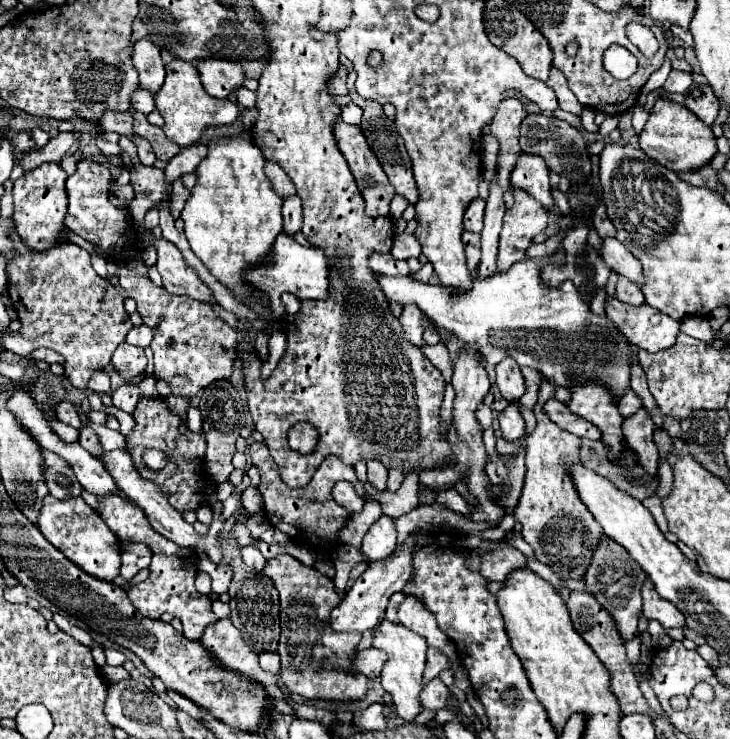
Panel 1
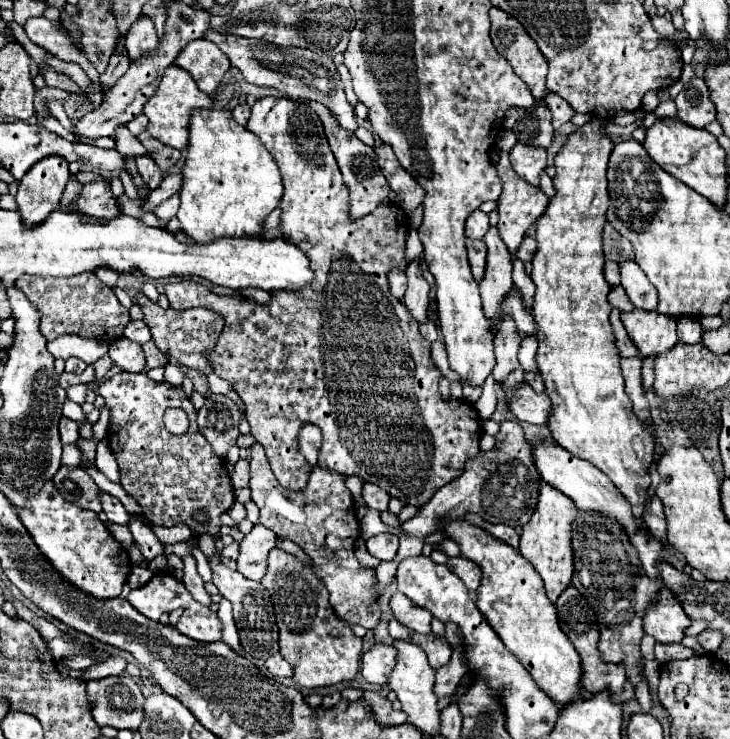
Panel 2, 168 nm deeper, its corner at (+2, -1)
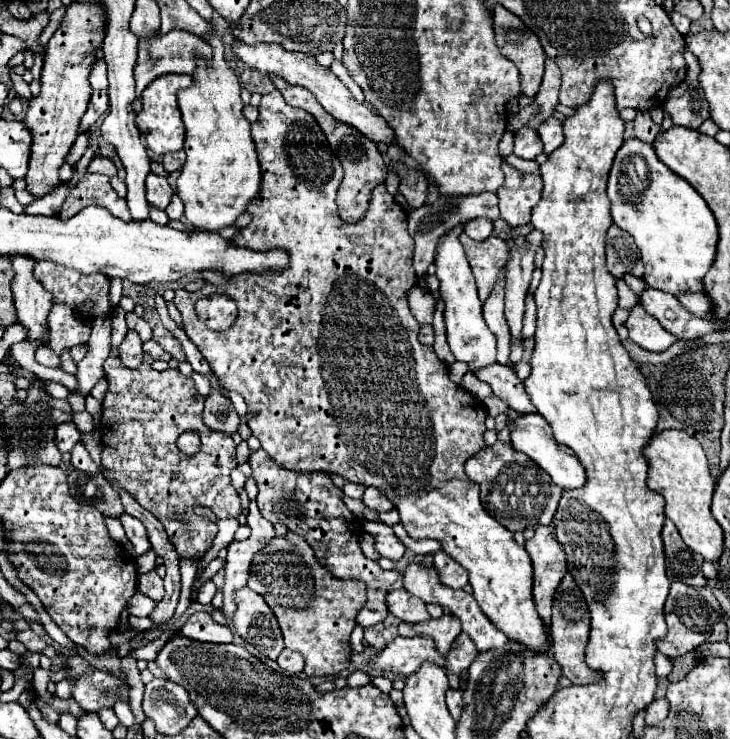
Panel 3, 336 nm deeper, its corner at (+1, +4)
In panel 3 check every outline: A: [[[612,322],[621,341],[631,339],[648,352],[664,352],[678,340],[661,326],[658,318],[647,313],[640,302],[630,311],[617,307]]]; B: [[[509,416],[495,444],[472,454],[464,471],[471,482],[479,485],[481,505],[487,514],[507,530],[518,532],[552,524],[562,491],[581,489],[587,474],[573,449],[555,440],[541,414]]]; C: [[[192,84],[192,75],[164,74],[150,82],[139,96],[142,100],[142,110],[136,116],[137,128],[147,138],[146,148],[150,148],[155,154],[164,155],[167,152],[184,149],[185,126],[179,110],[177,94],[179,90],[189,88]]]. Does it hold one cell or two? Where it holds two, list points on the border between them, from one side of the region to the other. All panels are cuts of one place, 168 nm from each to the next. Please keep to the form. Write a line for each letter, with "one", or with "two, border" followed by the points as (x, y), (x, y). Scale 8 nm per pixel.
A: two, border (630, 311), (624, 321), (629, 338)
B: two, border (517, 416), (511, 423), (509, 434), (511, 445), (518, 451), (525, 453), (561, 491)
C: one

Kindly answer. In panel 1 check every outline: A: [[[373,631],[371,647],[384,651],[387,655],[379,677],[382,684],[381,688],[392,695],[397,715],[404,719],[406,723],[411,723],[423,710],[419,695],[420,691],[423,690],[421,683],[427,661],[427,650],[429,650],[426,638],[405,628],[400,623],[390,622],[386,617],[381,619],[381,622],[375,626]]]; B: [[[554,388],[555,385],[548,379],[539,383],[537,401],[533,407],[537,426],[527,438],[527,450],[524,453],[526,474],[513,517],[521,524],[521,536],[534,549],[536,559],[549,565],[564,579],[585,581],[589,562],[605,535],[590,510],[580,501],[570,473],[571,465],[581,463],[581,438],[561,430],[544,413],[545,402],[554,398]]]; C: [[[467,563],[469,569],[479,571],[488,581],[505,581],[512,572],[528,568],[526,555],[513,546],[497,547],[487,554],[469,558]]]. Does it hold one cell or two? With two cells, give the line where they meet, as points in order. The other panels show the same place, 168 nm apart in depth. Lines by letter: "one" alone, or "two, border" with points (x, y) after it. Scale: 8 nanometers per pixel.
A: one
B: one
C: one

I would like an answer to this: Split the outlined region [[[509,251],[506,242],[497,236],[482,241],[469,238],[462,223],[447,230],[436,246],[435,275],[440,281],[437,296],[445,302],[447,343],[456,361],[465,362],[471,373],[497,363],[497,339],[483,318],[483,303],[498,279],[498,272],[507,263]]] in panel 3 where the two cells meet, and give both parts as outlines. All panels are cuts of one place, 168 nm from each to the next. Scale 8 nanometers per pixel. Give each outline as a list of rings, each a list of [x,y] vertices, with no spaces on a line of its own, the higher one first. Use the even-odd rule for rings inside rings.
[[[459,223],[458,226],[450,228],[439,238],[434,265],[437,270],[435,275],[440,281],[437,296],[440,296],[445,302],[443,316],[447,343],[456,361],[465,362],[469,366],[468,371],[474,373],[497,363],[497,339],[483,318],[484,301],[479,299],[475,275],[467,261],[461,241],[459,241],[461,233],[464,233],[464,225]]]
[[[461,233],[459,241],[475,275],[479,299],[485,301],[498,279],[498,272],[509,259],[510,248],[497,236],[489,236],[485,240],[478,241]]]

